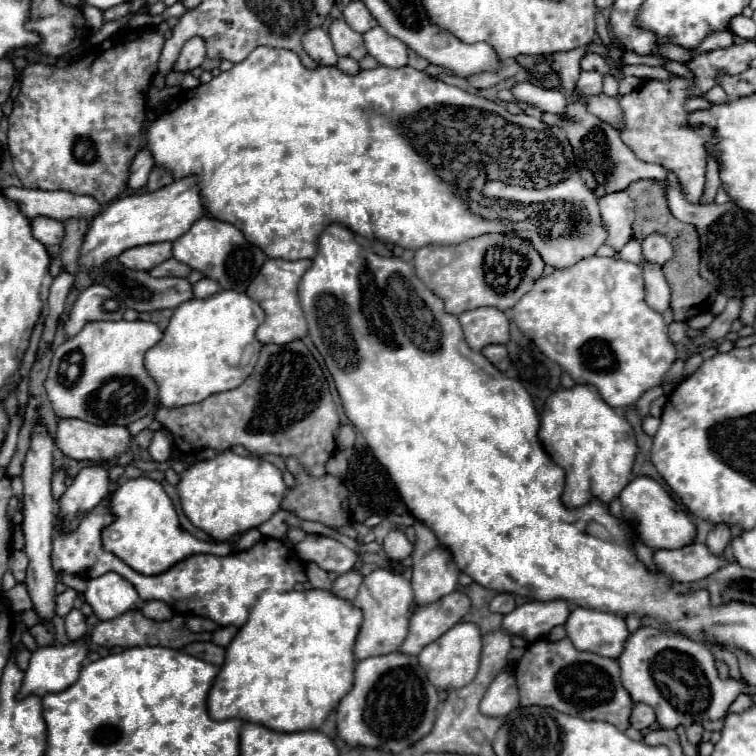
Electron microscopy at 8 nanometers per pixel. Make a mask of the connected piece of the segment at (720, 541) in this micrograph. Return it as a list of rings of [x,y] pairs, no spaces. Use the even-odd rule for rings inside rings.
[[[715,524],[707,536],[707,544],[713,554],[723,554],[725,546],[731,542],[731,528],[725,524]]]

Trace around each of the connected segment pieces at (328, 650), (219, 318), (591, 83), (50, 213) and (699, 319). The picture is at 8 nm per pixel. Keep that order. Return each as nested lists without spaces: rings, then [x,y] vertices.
[[[265,590],[253,606],[247,624],[227,646],[225,664],[221,666],[209,692],[209,716],[215,720],[257,720],[257,724],[277,728],[277,732],[301,732],[301,728],[319,728],[329,712],[353,686],[353,646],[361,622],[363,612],[351,602],[335,596],[331,590]]]
[[[221,290],[203,300],[191,298],[179,304],[161,342],[145,354],[145,368],[159,384],[159,404],[177,408],[243,384],[253,372],[263,346],[255,338],[255,330],[263,320],[263,308],[237,290]]]
[[[581,70],[581,76],[577,80],[577,88],[585,88],[585,92],[601,92],[603,88],[603,76],[597,70]]]
[[[7,188],[3,194],[15,200],[27,218],[47,216],[61,222],[69,218],[93,220],[101,212],[101,204],[93,196],[79,196],[63,190],[45,192],[29,188]]]
[[[703,312],[703,314],[697,314],[697,316],[693,316],[693,318],[689,318],[687,320],[687,324],[689,324],[689,328],[707,328],[711,322],[713,322],[713,314],[711,312]]]

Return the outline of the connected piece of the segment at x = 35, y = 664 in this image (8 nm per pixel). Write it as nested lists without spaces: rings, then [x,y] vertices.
[[[77,640],[77,642],[69,642],[69,644],[55,644],[55,646],[37,648],[31,654],[29,668],[25,672],[25,680],[23,680],[19,696],[29,696],[29,694],[45,696],[49,692],[61,692],[61,688],[69,688],[79,678],[79,672],[83,668],[83,662],[85,662],[89,650],[91,650],[91,644],[87,640]]]

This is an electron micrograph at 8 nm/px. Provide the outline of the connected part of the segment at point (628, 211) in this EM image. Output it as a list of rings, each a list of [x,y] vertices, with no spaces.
[[[619,190],[611,194],[603,194],[599,206],[601,206],[601,216],[605,220],[605,226],[609,230],[607,244],[619,252],[633,236],[635,202],[629,196],[629,190]]]

